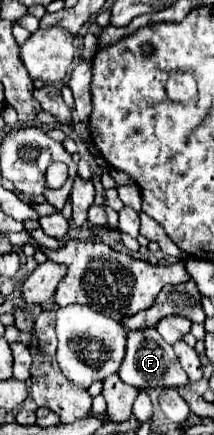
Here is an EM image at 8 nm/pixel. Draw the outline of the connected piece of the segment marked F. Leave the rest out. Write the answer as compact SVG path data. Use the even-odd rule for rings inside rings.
M144 328L144 330L128 330L128 344L126 344L126 356L124 362L118 370L118 376L122 382L130 386L178 386L178 384L188 384L188 376L184 374L180 362L176 360L176 354L170 344L166 344L160 334L154 328Z

